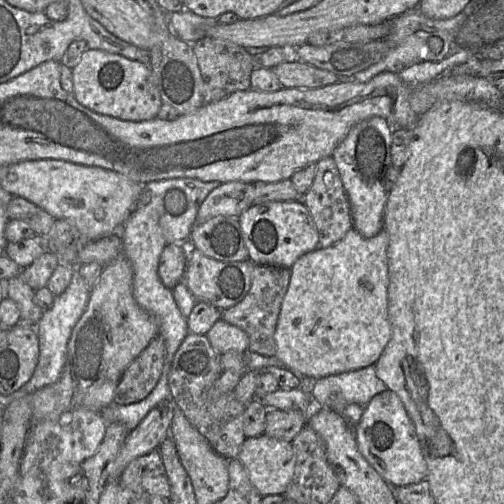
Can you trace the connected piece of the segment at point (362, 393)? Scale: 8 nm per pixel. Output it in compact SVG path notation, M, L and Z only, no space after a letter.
M368 366L316 379L311 398L316 408L335 408L342 413L348 404L366 406L375 395L387 389L377 377L375 366Z

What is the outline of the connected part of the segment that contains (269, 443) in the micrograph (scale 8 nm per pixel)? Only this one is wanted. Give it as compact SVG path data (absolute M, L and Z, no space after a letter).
M264 435L246 438L237 458L248 473L252 485L262 496L283 495L290 484L295 468L295 451L291 442Z

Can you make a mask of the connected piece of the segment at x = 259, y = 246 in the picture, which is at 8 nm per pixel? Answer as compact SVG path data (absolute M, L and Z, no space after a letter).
M301 199L252 205L241 213L238 221L248 260L254 264L290 269L298 258L319 247L317 228Z

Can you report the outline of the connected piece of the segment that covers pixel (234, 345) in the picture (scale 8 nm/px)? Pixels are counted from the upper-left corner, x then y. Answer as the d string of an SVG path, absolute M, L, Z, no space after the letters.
M219 319L206 333L213 349L220 355L229 351L245 352L249 347L249 337L242 329Z

